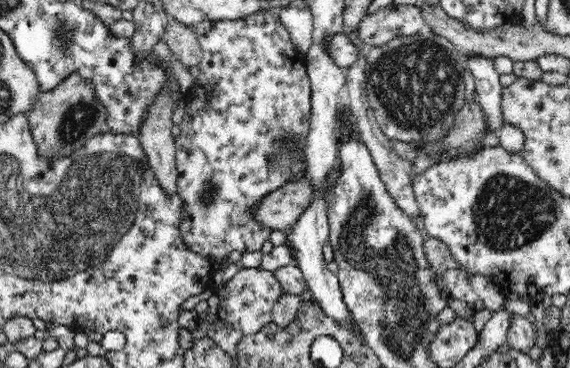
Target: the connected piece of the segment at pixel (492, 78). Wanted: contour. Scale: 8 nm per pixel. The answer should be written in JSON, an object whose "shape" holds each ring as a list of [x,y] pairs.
{"shape":[[[468,58],[466,62],[467,67],[470,68],[475,80],[475,101],[480,105],[485,125],[489,133],[495,132],[498,134],[500,128],[504,126],[504,115],[502,115],[502,84],[498,77],[500,74],[495,71],[493,67],[492,58]]]}

